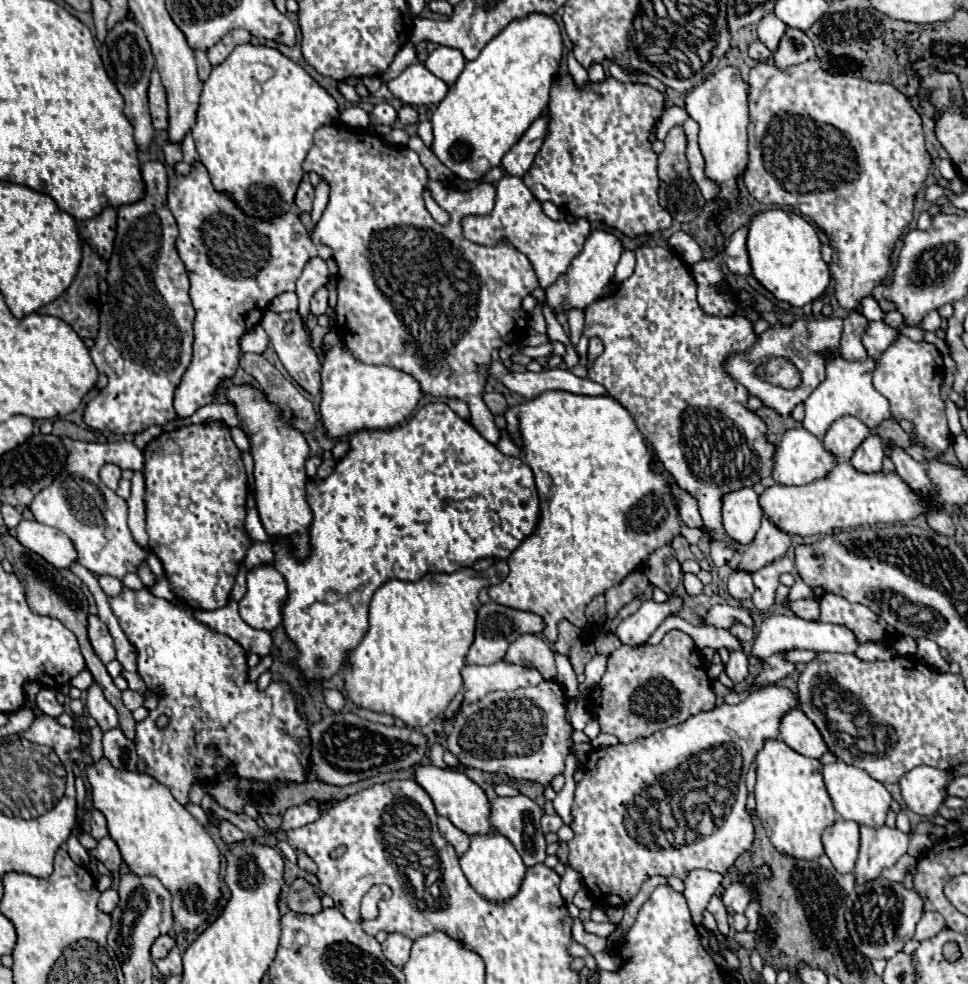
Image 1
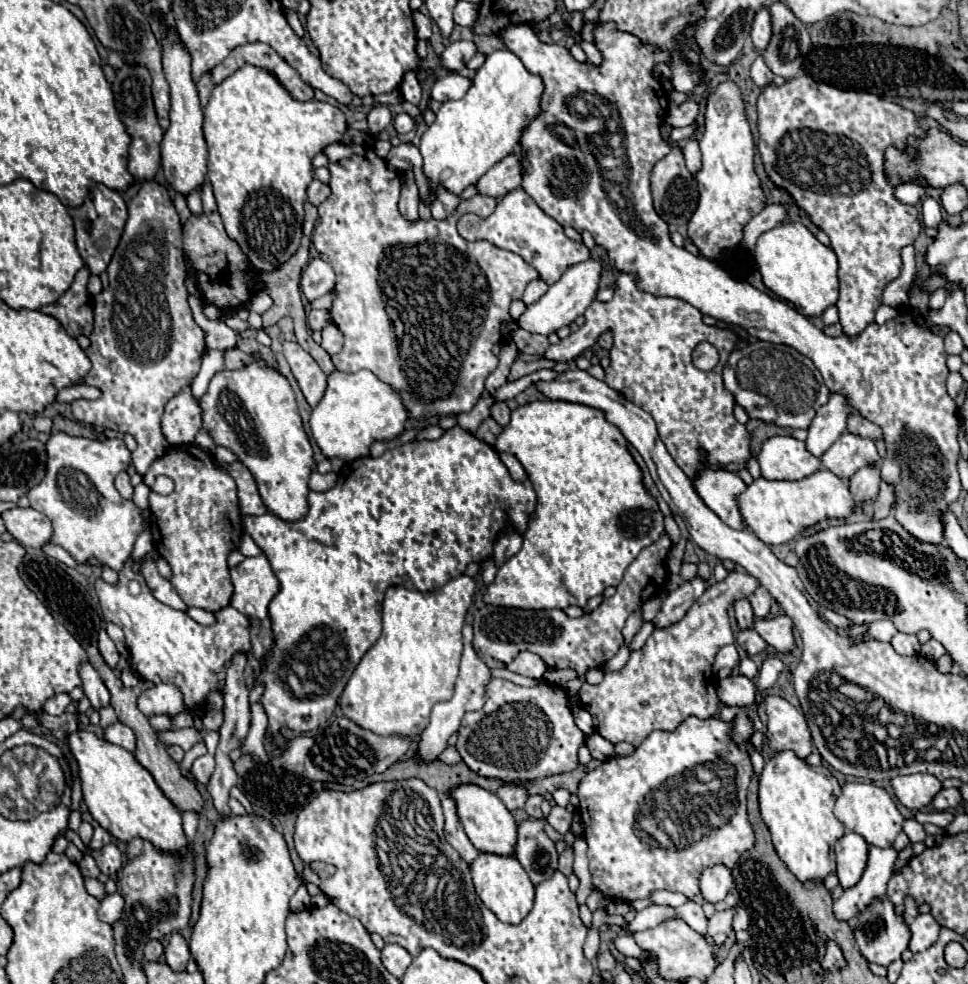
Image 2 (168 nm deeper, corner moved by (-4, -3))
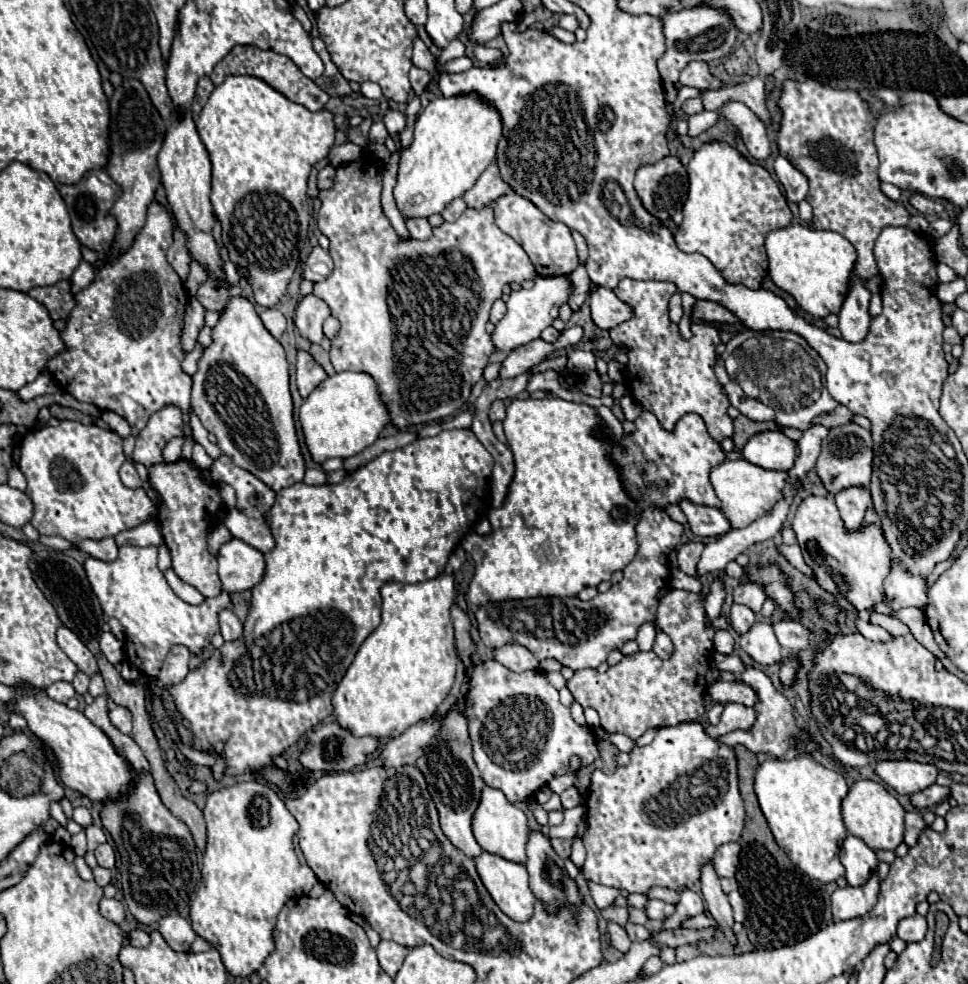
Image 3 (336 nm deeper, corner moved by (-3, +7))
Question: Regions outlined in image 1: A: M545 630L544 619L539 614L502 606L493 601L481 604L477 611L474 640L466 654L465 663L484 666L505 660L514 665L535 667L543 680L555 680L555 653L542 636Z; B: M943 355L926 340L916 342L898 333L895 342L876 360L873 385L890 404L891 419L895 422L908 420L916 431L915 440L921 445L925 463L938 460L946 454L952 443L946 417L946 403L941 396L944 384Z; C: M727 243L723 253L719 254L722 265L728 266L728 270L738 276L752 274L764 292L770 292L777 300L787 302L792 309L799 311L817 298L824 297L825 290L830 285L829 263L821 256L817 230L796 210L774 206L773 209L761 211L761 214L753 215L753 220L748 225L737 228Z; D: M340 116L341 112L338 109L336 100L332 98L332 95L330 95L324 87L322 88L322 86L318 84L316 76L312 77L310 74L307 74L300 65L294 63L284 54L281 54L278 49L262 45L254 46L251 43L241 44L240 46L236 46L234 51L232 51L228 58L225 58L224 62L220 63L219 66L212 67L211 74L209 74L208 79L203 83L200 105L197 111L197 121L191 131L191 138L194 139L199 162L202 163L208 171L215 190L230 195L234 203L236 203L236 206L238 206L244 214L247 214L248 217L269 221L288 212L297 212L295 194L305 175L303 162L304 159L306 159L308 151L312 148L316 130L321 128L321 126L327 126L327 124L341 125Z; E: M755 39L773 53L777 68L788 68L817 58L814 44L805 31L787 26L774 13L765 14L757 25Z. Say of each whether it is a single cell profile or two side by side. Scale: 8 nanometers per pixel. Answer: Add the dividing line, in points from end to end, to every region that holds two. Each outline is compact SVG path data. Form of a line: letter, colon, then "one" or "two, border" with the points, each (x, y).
A: two, border (541, 636), (531, 633), (521, 634), (507, 648), (504, 655), (505, 659)
B: one
C: two, border (747, 225), (746, 247), (751, 273)
D: one
E: two, border (787, 26), (779, 40), (773, 53)

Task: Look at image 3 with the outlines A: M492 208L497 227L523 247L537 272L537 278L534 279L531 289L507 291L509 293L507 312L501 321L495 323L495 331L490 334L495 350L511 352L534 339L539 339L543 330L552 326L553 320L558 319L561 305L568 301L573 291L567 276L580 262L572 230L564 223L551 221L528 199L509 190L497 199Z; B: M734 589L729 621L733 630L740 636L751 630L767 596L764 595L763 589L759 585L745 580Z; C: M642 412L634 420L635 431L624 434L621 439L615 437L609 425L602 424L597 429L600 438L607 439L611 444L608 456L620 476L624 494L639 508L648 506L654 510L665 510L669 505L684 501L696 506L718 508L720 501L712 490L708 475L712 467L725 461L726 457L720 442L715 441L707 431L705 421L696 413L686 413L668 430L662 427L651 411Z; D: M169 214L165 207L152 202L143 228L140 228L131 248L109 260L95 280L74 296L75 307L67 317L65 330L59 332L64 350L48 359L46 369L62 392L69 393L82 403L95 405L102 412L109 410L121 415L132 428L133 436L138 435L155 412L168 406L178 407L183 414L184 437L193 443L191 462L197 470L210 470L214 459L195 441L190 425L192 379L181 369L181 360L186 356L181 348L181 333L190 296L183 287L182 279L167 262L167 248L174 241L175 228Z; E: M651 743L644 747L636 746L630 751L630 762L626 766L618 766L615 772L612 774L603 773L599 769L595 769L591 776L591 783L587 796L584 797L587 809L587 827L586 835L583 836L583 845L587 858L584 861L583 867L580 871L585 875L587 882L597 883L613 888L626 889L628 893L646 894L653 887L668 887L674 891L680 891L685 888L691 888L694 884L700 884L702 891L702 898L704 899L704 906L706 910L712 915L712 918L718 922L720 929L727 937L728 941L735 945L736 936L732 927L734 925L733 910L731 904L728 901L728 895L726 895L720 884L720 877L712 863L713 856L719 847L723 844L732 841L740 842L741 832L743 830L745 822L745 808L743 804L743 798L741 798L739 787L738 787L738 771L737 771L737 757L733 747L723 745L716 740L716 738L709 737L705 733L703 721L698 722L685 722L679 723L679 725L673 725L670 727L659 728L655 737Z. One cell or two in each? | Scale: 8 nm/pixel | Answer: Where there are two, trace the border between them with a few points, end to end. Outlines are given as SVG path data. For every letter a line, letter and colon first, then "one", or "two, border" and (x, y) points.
A: two, border (537, 276), (562, 274), (566, 277)
B: two, border (733, 604), (736, 602), (748, 606), (758, 615)
C: one
D: one
E: two, border (711, 862), (705, 862), (699, 869), (698, 881), (700, 883)

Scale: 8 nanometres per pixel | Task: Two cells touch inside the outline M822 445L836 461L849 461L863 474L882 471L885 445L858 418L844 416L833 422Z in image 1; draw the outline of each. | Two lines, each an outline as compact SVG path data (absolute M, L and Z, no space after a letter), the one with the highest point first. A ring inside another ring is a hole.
M844 416L832 423L827 434L824 435L822 445L836 461L850 461L857 447L870 434L871 429L868 429L868 426L858 418Z
M874 434L868 435L864 442L860 443L856 452L850 459L850 464L854 469L863 474L875 474L882 471L884 453L884 443Z

